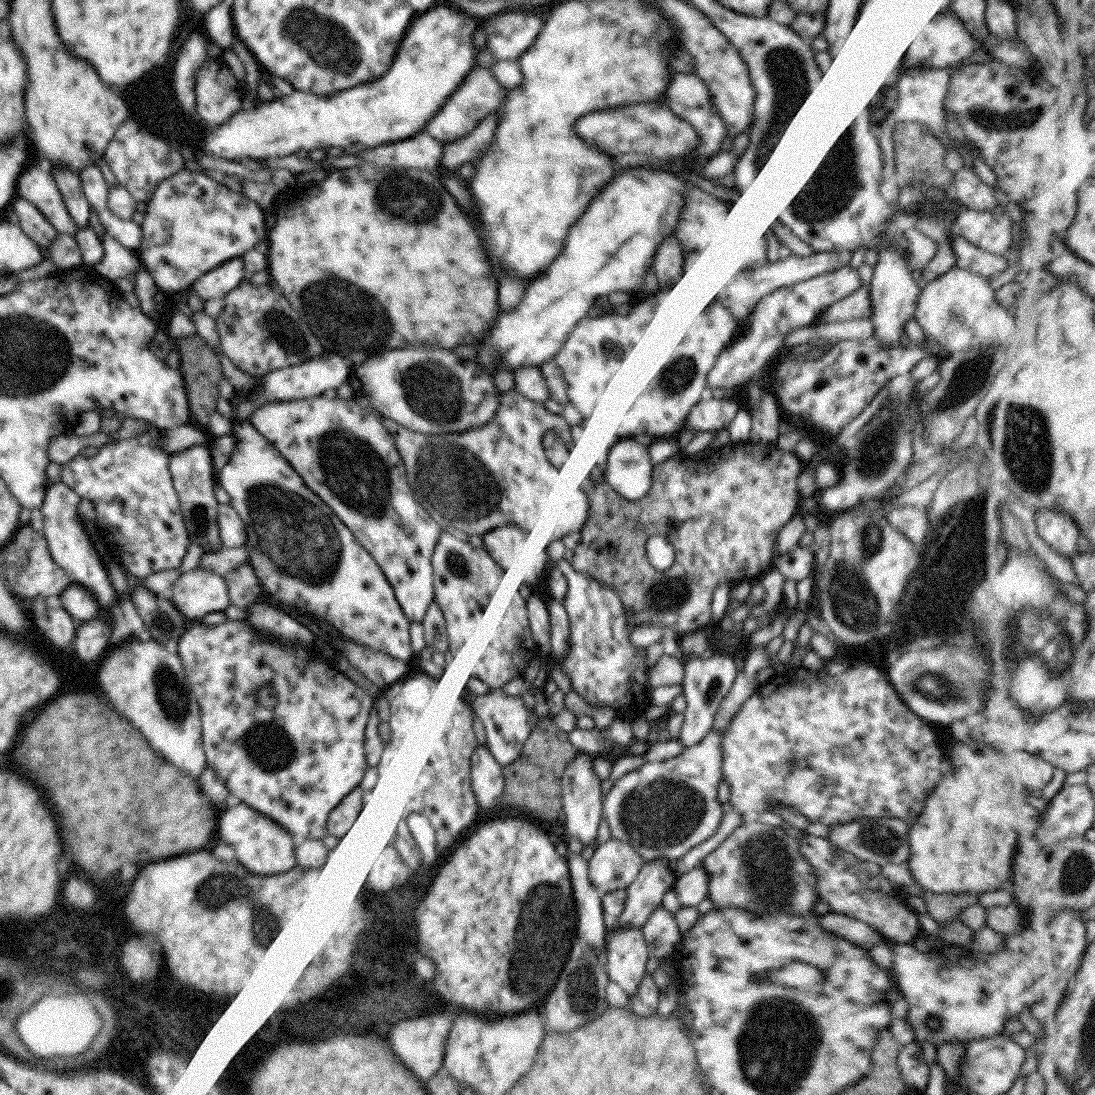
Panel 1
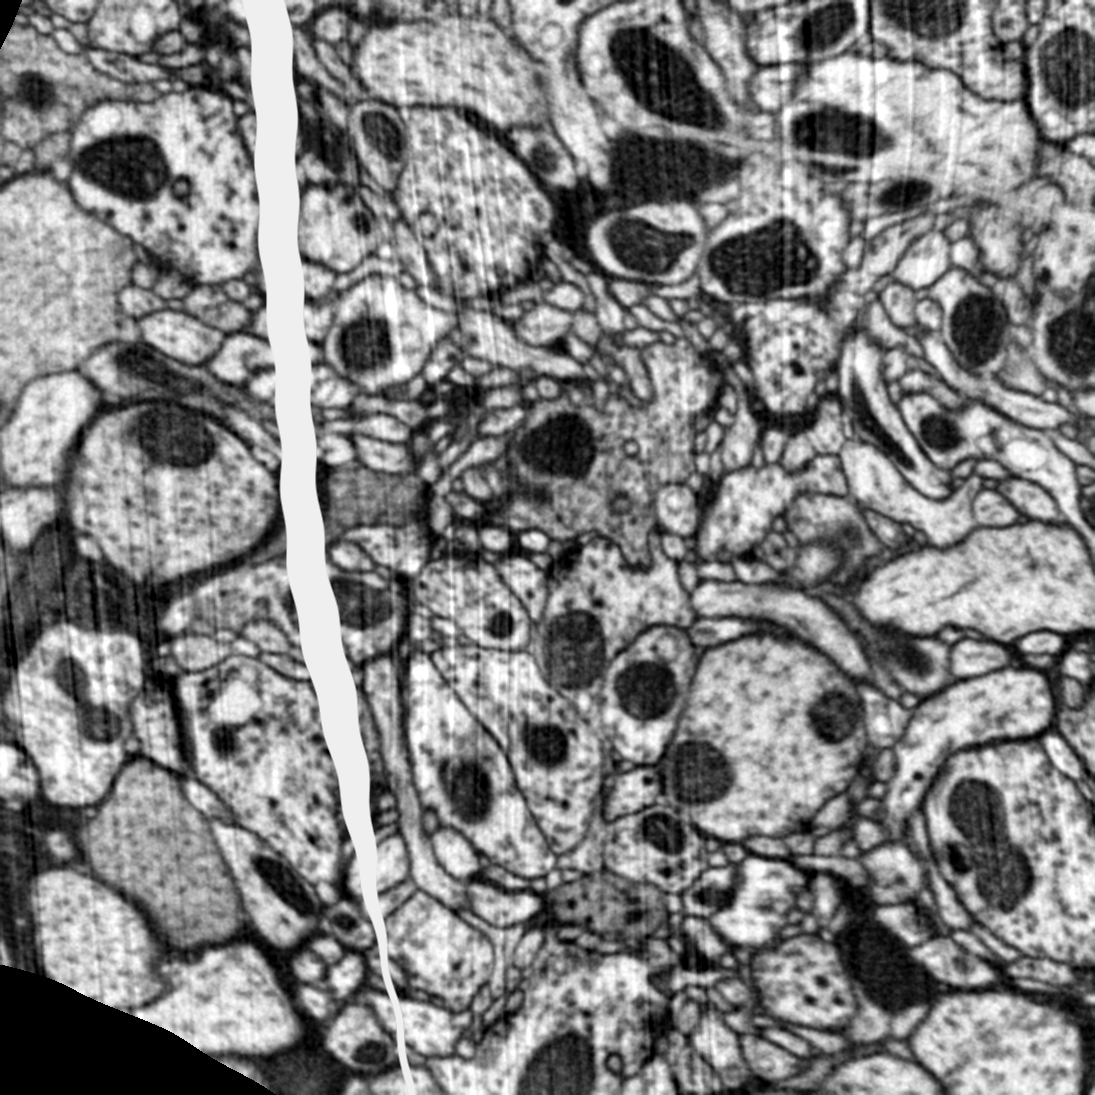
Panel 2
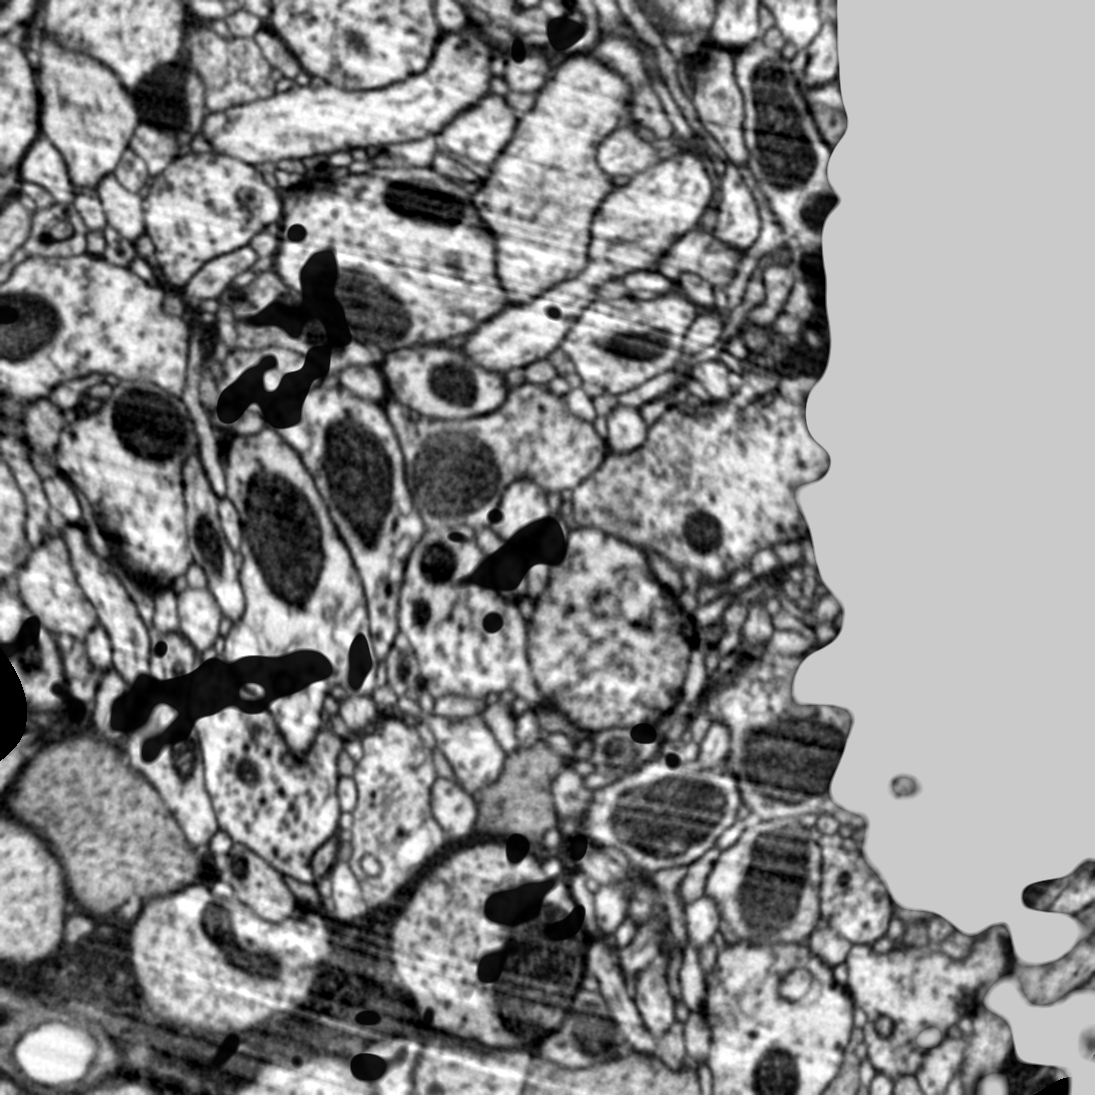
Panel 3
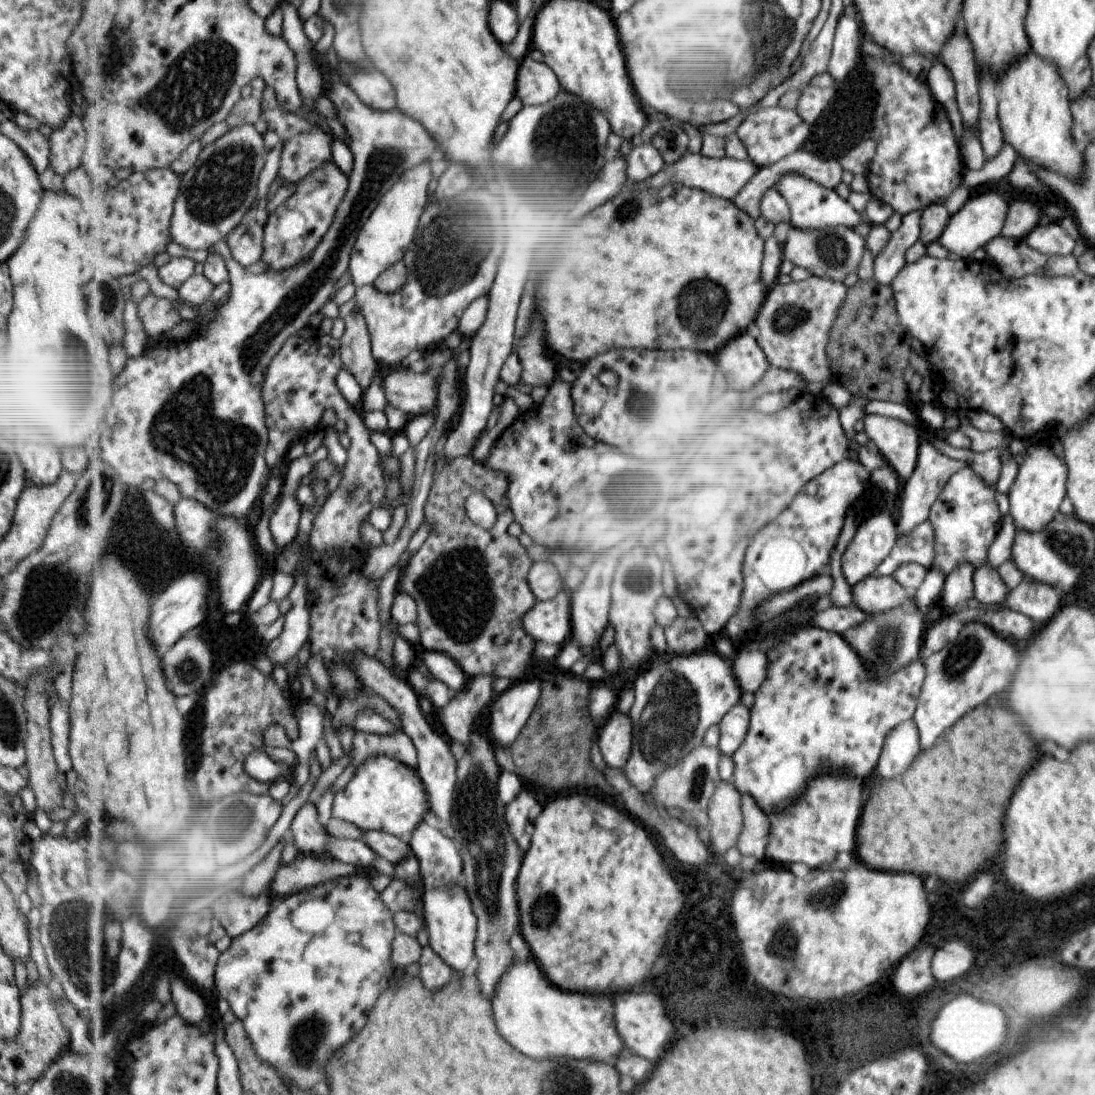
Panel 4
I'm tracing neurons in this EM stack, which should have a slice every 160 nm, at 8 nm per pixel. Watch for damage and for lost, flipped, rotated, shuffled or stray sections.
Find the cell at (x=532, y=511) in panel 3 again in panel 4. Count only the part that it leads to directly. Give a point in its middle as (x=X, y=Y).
(x=592, y=603)

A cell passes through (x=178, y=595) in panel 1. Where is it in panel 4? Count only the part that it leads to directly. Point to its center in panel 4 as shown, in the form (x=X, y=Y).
(x=873, y=595)

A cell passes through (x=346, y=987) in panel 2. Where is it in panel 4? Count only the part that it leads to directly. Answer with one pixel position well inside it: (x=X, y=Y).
(x=987, y=587)

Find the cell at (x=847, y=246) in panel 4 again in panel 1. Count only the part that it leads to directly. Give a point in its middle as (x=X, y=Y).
(x=227, y=276)

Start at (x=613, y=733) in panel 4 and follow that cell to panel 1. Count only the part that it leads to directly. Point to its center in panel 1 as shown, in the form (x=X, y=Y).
(x=485, y=778)

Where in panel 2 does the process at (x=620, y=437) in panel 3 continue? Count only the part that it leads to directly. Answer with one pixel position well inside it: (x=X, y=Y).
(x=675, y=510)

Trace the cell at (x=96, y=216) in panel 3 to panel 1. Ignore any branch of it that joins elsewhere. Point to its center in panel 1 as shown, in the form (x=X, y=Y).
(x=69, y=183)

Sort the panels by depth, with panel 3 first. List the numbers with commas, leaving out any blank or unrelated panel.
3, 1, 2, 4

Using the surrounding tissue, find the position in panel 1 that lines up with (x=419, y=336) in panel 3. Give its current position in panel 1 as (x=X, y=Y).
(x=397, y=351)

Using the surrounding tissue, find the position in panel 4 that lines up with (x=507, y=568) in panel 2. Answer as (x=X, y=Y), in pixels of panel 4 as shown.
(x=583, y=598)

